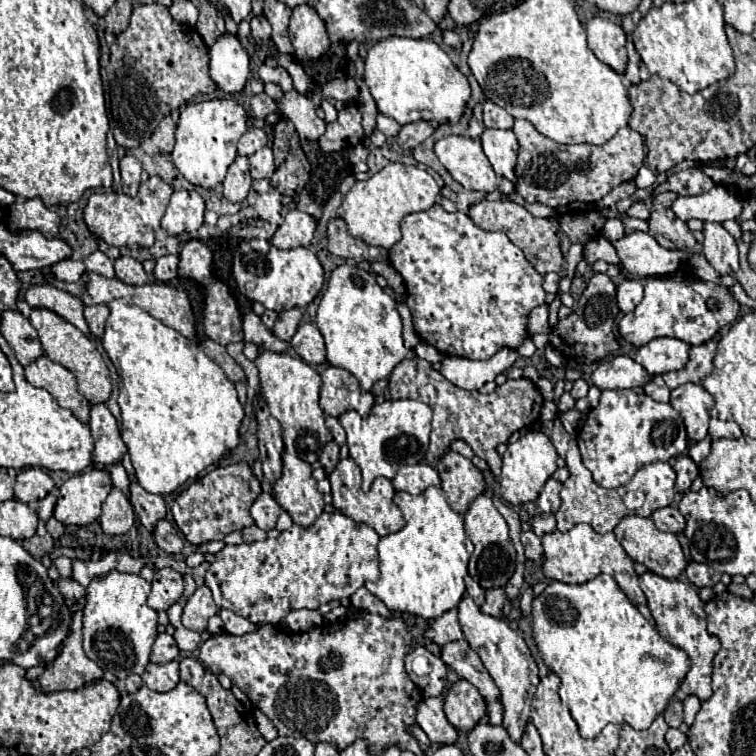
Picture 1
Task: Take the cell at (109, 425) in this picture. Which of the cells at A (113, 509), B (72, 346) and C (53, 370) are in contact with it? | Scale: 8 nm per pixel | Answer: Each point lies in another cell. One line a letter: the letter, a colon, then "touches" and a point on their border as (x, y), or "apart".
A: apart
B: touches (97, 402)
C: touches (89, 413)

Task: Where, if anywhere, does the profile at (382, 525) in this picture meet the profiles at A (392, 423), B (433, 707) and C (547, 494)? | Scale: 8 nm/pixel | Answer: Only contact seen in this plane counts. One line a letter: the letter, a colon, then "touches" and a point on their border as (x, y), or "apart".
A: touches (361, 476)
B: apart
C: apart

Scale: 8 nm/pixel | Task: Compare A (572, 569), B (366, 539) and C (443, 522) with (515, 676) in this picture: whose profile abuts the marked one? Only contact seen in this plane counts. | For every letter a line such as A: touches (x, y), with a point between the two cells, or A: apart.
A: apart
B: apart
C: touches (460, 600)

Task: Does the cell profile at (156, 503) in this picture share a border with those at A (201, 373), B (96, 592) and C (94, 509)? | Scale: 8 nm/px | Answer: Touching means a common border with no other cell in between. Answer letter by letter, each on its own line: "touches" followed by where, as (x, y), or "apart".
A: touches (148, 491)
B: apart
C: apart

